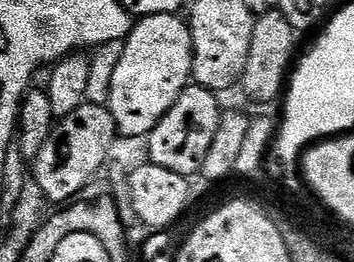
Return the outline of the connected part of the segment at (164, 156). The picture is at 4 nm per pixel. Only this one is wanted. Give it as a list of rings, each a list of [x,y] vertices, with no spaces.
[[[193,83],[187,85],[164,119],[160,119],[160,123],[156,123],[150,132],[149,164],[168,167],[168,171],[176,171],[187,179],[193,178],[193,173],[195,176],[201,170],[204,155],[208,155],[208,147],[212,147],[212,139],[216,139],[216,127],[223,114],[223,110],[218,109],[218,101],[211,89]]]

